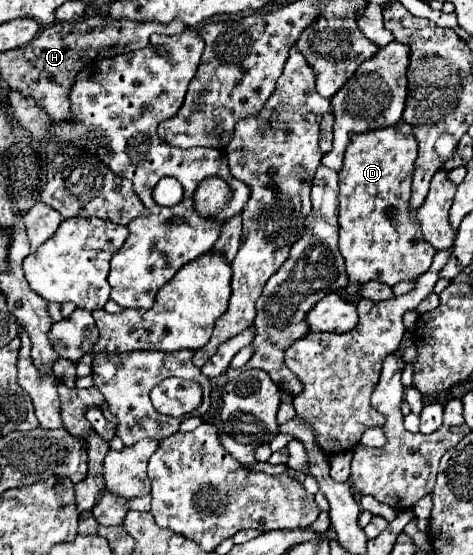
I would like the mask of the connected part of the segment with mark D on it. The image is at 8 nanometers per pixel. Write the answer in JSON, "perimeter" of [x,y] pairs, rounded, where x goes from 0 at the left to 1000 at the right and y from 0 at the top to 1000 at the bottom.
{"perimeter":[[[854,220],[833,223],[825,231],[786,234],[774,241],[753,241],[740,252],[740,263],[727,281],[727,299],[719,306],[719,458],[732,472],[732,494],[740,508],[782,508],[799,505],[808,512],[833,515],[854,505],[875,505],[884,494],[901,490],[913,476],[918,447],[901,440],[888,418],[888,400],[879,382],[867,378],[867,332],[875,310],[884,259],[875,256],[875,241],[867,227]]]}

